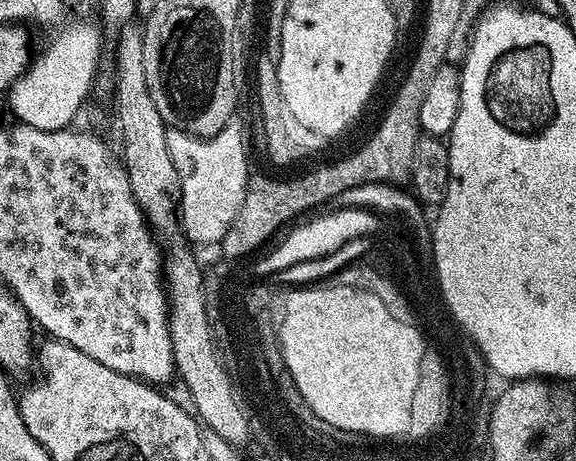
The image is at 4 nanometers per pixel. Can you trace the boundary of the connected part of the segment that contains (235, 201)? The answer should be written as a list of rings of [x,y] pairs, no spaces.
[[[233,121],[225,125],[225,127],[218,132],[214,137],[209,139],[200,139],[197,135],[188,135],[184,131],[169,130],[166,137],[166,145],[170,149],[170,161],[174,161],[174,169],[178,173],[180,178],[180,205],[178,208],[178,214],[180,217],[180,225],[184,233],[185,240],[189,244],[197,245],[196,243],[212,243],[212,245],[219,244],[220,240],[224,238],[224,234],[231,229],[234,217],[238,213],[238,209],[242,205],[244,195],[248,191],[248,185],[250,182],[250,174],[248,175],[248,155],[244,152],[244,135],[246,139],[246,131],[238,125],[239,122]]]

